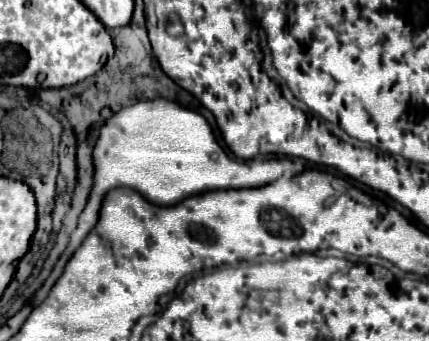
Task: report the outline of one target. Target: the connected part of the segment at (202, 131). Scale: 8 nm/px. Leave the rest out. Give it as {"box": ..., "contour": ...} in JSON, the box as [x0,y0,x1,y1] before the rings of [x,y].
{"box":[36,97,300,301],"contour":[[[162,97],[152,101],[140,101],[112,115],[100,129],[98,141],[92,151],[92,159],[94,159],[94,183],[88,203],[78,217],[78,225],[70,235],[68,247],[60,255],[54,271],[44,281],[44,287],[40,287],[40,291],[36,293],[38,301],[42,301],[48,295],[50,287],[60,277],[66,261],[84,241],[88,231],[96,225],[102,199],[112,187],[132,187],[134,191],[140,191],[140,195],[144,195],[144,199],[148,199],[150,203],[172,205],[204,191],[246,189],[254,185],[262,187],[264,183],[272,183],[284,173],[300,171],[300,167],[296,167],[296,159],[294,163],[292,159],[276,157],[254,159],[254,165],[230,159],[218,145],[208,121],[202,115]]]}

